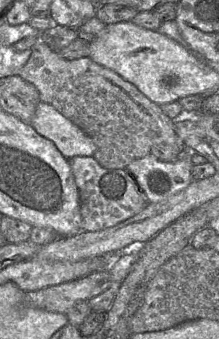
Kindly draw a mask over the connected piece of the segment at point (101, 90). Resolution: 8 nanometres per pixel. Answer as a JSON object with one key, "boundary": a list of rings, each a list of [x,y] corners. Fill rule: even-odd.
{"boundary":[[[36,41],[19,76],[37,88],[41,101],[52,105],[93,140],[96,146],[93,156],[104,168],[126,168],[133,160],[150,154],[151,148],[155,145],[167,144],[179,151],[184,148],[182,140],[175,132],[174,121],[164,114],[160,105],[152,102],[116,72],[95,63],[89,57],[65,59],[51,49],[47,43]]]}

